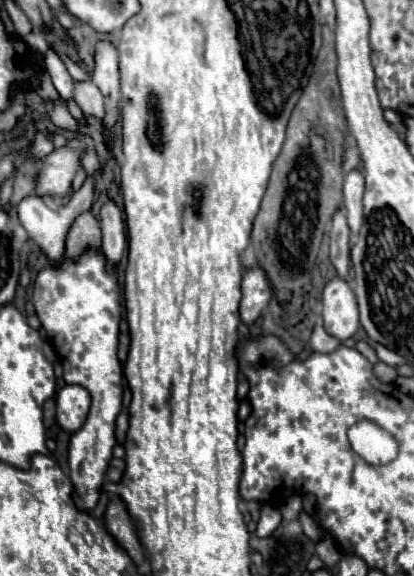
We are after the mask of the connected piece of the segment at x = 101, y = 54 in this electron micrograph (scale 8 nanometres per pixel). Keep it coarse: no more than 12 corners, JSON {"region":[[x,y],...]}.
{"region":[[96,43],[92,81],[104,95],[104,125],[112,129],[120,105],[118,51]]}

